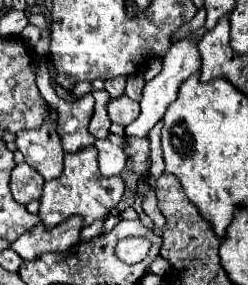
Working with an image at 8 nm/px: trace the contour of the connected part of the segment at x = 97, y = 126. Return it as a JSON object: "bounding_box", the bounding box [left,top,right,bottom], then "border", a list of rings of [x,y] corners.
{"bounding_box":[88,90,112,138],"border":[[[94,90],[94,98],[96,98],[96,108],[88,130],[96,138],[106,138],[110,134],[110,124],[112,124],[108,116],[108,100],[112,100],[112,96],[104,90]]]}

